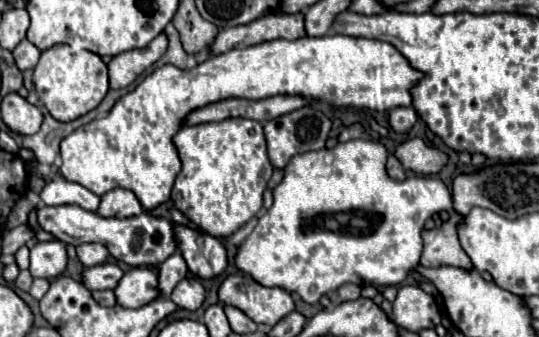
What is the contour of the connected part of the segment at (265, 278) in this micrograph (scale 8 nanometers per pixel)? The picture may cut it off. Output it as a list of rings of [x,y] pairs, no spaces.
[[[352,139],[332,149],[308,151],[292,157],[282,183],[274,189],[274,205],[258,217],[256,227],[238,247],[234,263],[264,287],[282,287],[298,293],[306,303],[318,299],[344,283],[356,285],[398,285],[420,261],[420,233],[428,217],[438,211],[452,211],[450,191],[438,177],[408,177],[394,181],[386,173],[388,151],[380,141]]]

